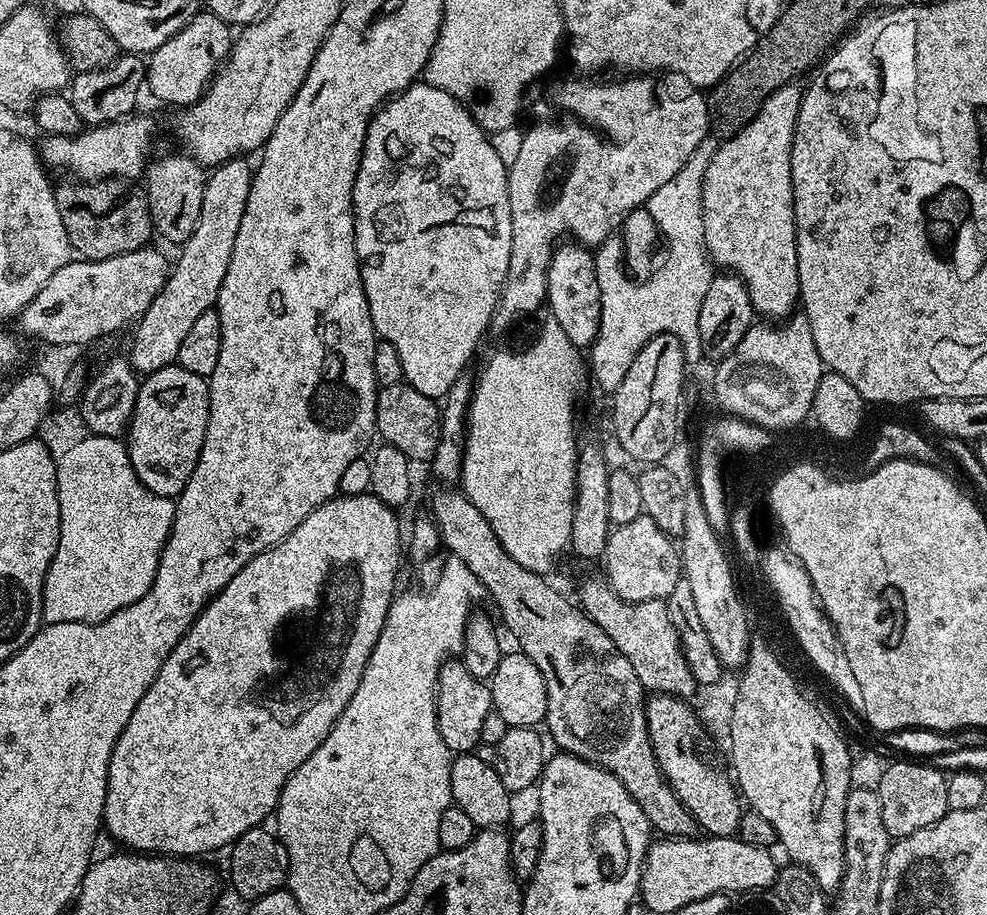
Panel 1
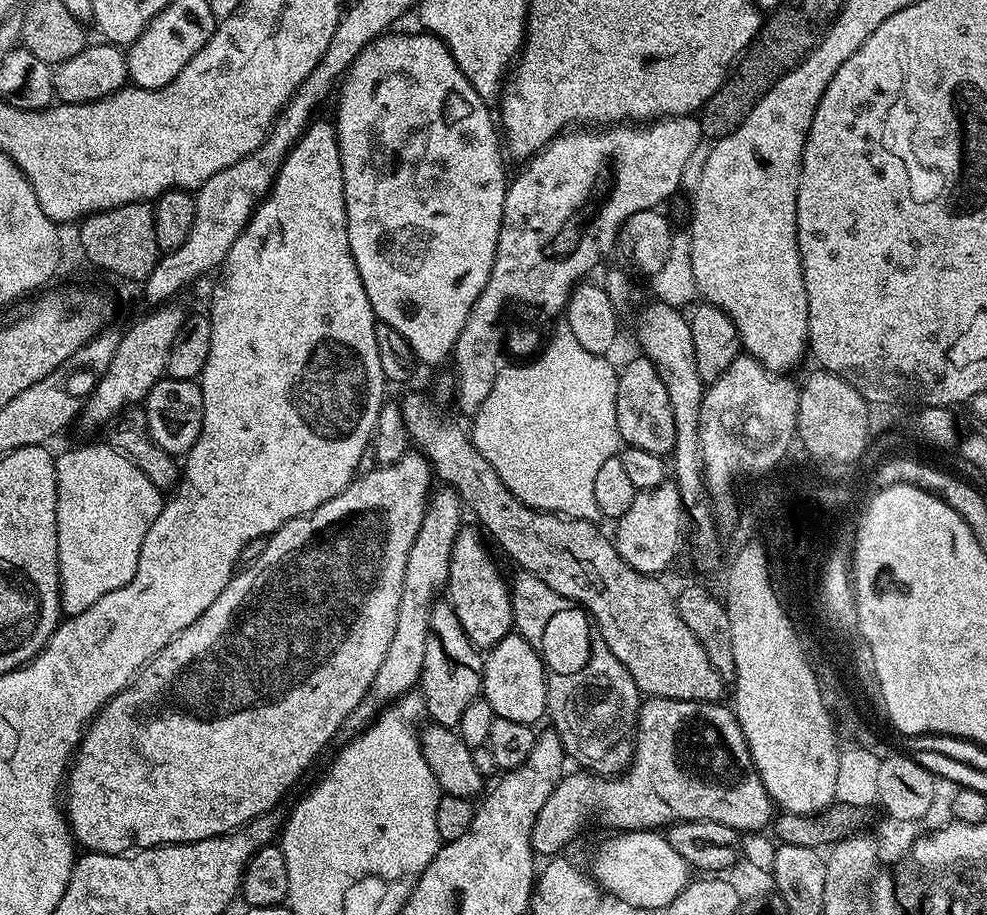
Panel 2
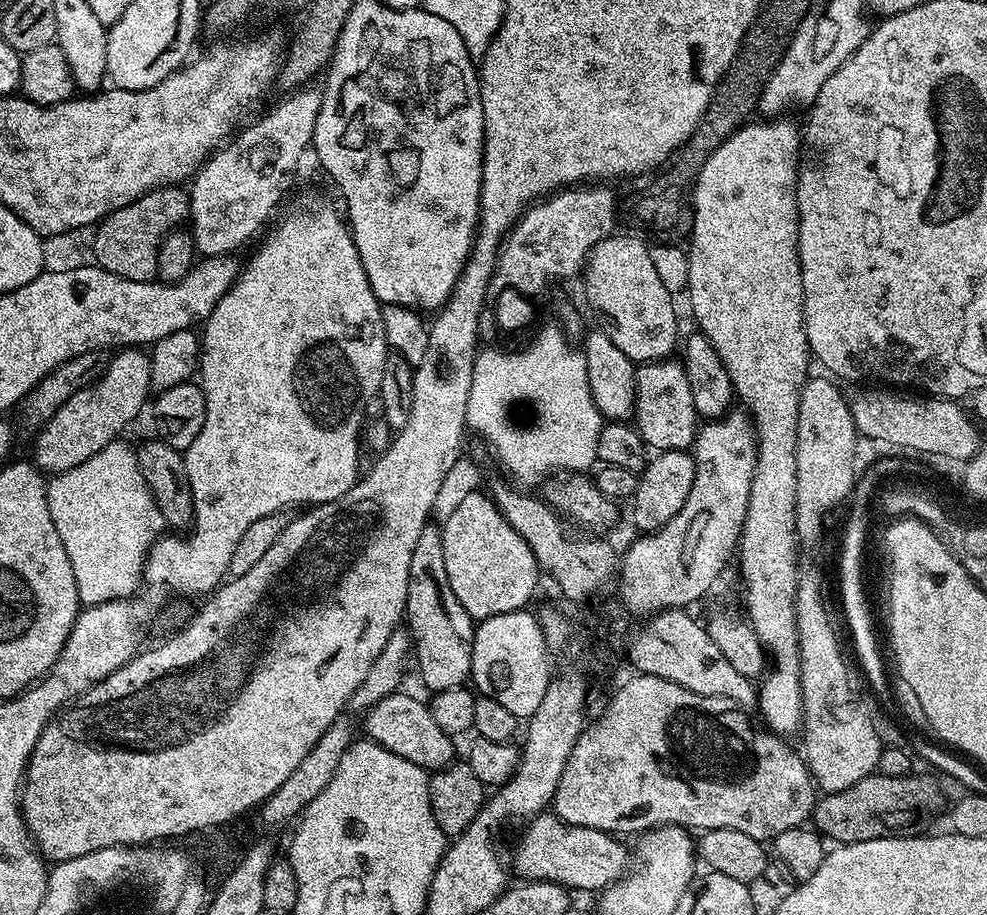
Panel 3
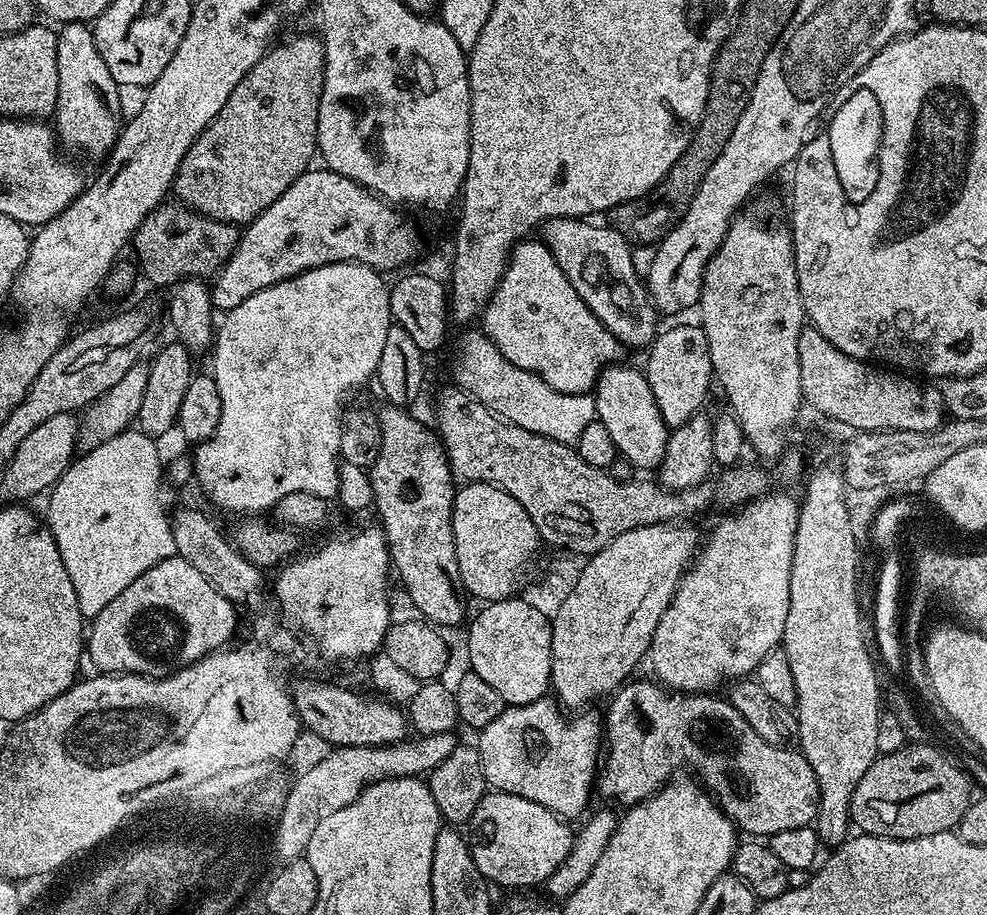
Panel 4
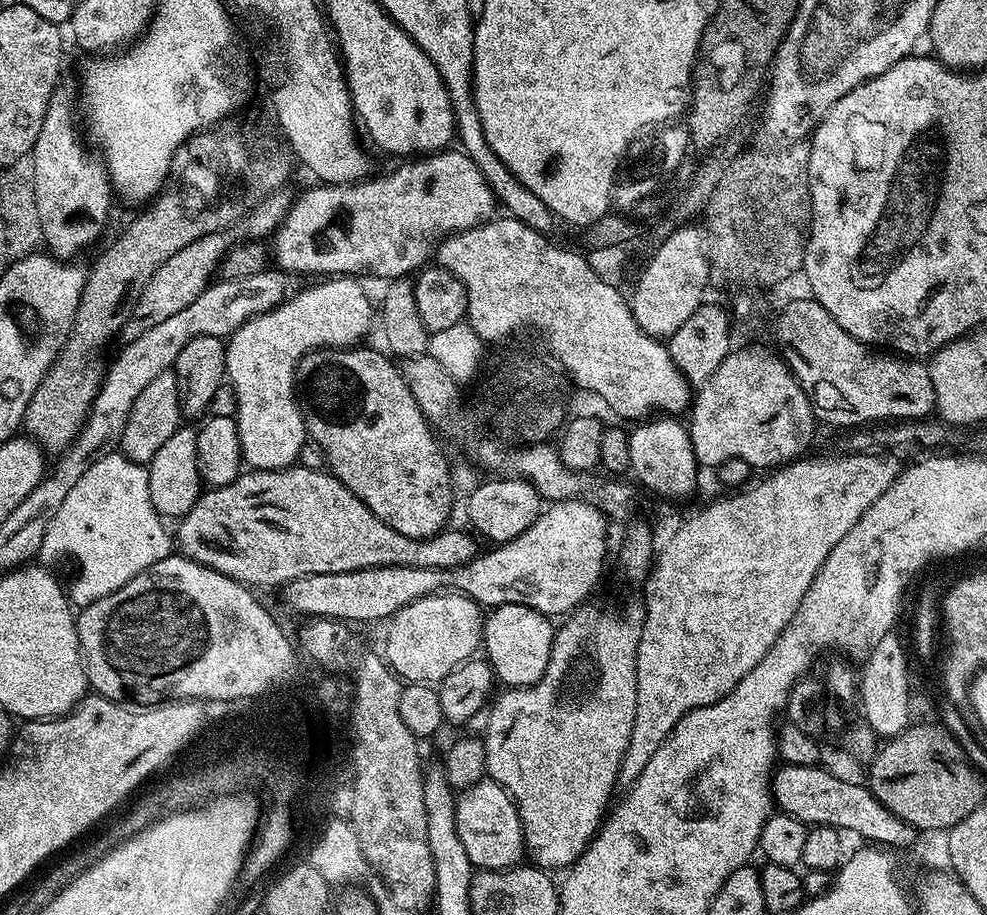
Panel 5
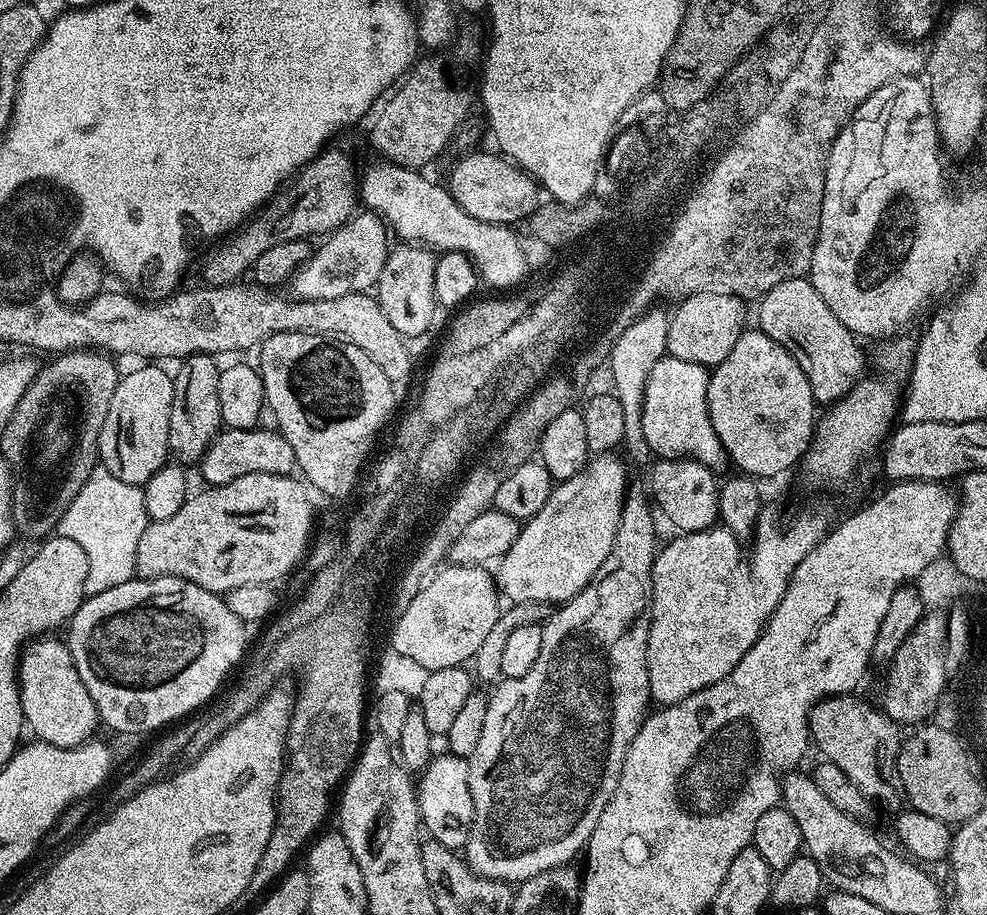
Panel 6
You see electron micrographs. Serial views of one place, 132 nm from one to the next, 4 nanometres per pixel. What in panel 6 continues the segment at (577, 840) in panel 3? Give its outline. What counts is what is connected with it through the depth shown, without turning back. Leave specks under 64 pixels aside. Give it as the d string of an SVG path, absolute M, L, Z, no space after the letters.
M443 755L432 758L419 777L416 805L420 808L423 831L442 846L460 850L467 845L468 837L472 835L474 802L470 798L470 770L465 757Z

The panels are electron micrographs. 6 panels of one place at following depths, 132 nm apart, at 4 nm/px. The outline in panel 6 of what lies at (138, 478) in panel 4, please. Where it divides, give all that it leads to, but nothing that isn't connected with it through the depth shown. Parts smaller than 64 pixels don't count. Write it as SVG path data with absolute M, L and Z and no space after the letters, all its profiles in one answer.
M102 466L93 468L66 514L62 514L58 529L59 535L78 542L86 550L88 573L84 590L88 596L110 590L110 586L118 586L136 576L138 538L142 538L149 523L141 485L122 482L122 478L114 478Z

